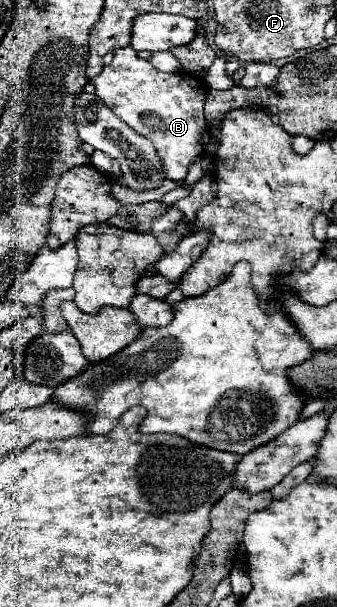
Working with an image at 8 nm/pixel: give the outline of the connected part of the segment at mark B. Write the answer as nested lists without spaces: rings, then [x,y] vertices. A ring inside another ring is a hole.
[[[134,47],[112,51],[112,61],[92,77],[96,95],[134,131],[148,137],[164,165],[164,173],[172,181],[184,181],[188,167],[204,153],[210,141],[208,123],[204,117],[206,85],[194,73],[162,73],[150,61],[140,59]]]

